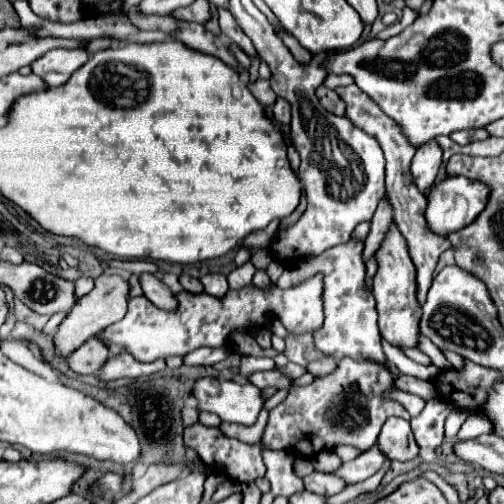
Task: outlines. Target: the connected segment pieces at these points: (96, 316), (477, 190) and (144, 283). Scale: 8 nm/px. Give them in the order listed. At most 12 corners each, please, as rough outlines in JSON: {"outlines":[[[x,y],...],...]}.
{"outlines":[[[98,276],[54,332],[60,356],[126,314],[128,282]],[[464,176],[428,194],[426,226],[448,236],[486,206],[488,190]],[[140,274],[144,296],[156,306],[176,308],[176,298],[154,274]]]}

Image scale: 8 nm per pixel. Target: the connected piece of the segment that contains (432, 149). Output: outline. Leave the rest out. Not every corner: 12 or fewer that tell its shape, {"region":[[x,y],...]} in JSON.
{"region":[[434,140],[420,146],[410,166],[420,192],[434,184],[442,150]]}

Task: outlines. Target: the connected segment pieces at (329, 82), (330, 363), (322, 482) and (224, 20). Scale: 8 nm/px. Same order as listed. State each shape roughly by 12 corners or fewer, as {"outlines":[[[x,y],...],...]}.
{"outlines":[[[328,74],[326,87],[333,90],[338,86],[354,83],[353,77]],[[322,356],[308,364],[308,372],[326,376],[334,372],[338,360]],[[312,472],[304,489],[320,496],[344,490],[346,482],[332,474]],[[230,10],[218,12],[220,30],[246,54],[254,56],[252,40],[240,30]]]}

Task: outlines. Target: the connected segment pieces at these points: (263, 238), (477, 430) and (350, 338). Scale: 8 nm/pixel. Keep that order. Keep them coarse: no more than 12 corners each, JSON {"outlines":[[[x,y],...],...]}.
{"outlines":[[[280,220],[248,235],[242,245],[250,254],[268,248]],[[470,414],[458,432],[460,438],[476,438],[492,432],[484,414]],[[362,242],[288,266],[290,288],[324,274],[316,348],[386,362]]]}

